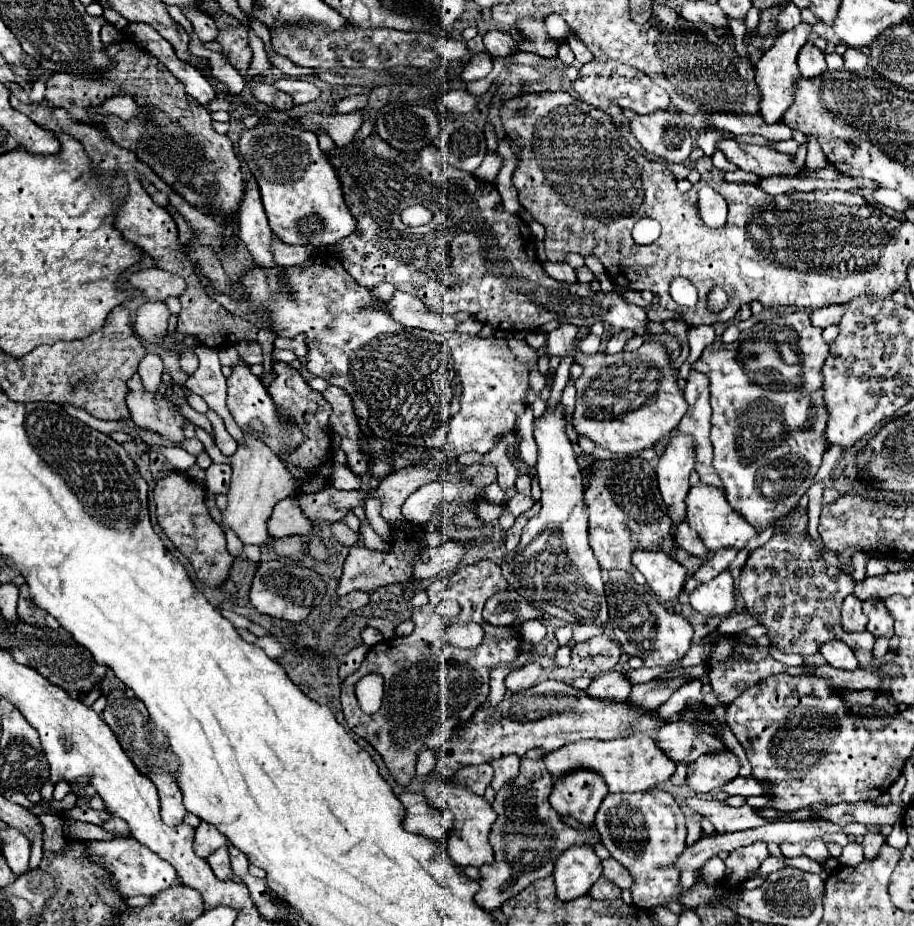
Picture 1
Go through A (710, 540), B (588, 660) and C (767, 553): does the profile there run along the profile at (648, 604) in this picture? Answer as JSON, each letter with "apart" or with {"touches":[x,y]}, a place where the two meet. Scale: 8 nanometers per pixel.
{"A":"apart","B":{"touches":[619,644]},"C":"apart"}

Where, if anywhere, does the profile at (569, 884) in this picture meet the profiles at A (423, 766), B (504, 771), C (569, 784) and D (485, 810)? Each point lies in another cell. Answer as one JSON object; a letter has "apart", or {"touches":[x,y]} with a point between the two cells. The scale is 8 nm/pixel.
{"A":"apart","B":"apart","C":"apart","D":"apart"}

